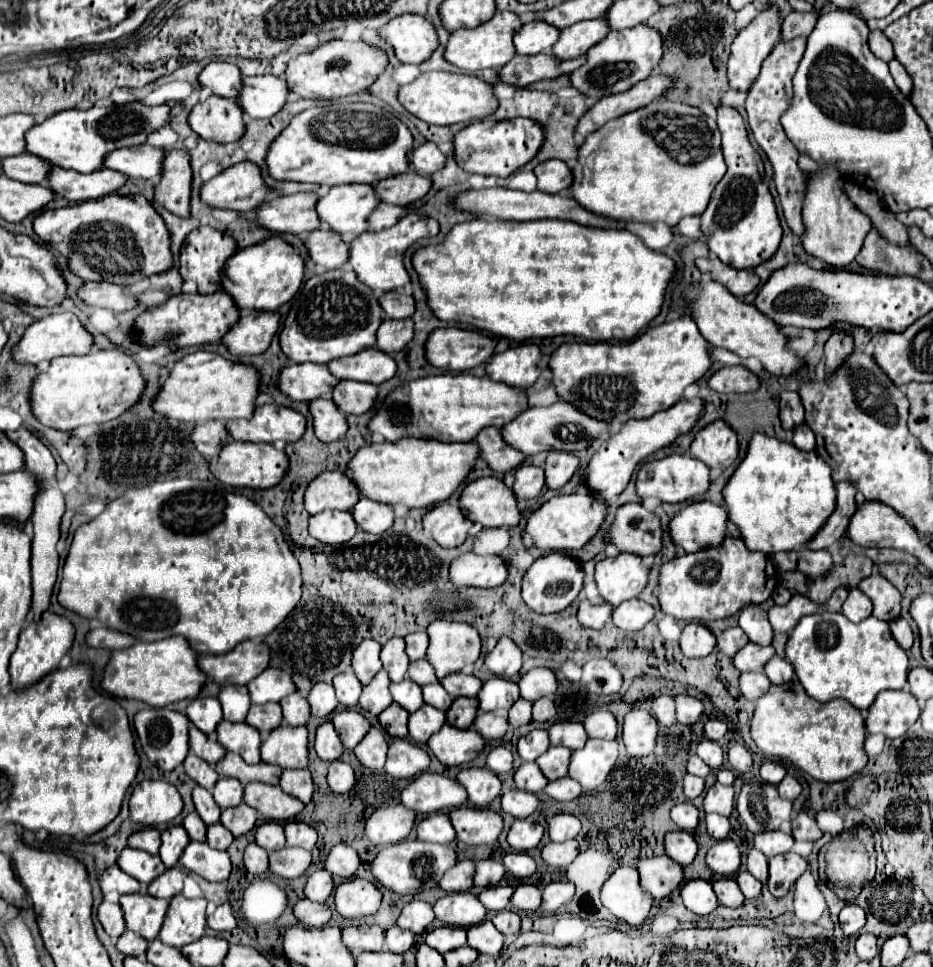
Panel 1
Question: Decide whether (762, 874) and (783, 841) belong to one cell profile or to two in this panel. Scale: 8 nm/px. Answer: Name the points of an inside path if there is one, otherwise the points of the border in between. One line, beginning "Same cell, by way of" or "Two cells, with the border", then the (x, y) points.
Two cells, with the border (751, 847), (756, 848), (758, 851), (761, 851), (762, 853), (764, 853), (764, 855), (766, 855), (767, 858), (769, 858)

